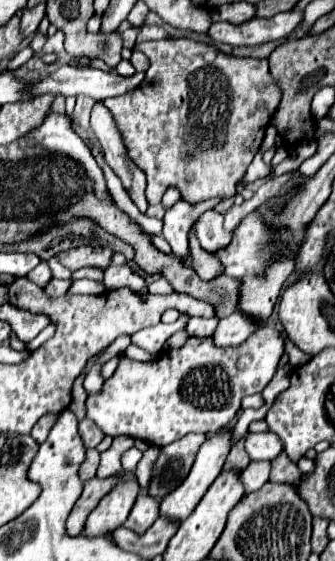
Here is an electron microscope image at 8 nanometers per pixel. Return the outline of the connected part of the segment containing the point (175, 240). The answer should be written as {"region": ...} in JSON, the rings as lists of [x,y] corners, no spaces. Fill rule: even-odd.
{"region":[[[180,199],[172,207],[166,209],[164,219],[162,219],[164,221],[162,237],[170,243],[174,255],[184,257],[188,253],[190,227],[194,225],[194,221],[200,213],[214,207],[218,201],[222,201],[222,199],[210,199],[210,201],[200,201],[200,203],[188,203],[188,201]]]}

